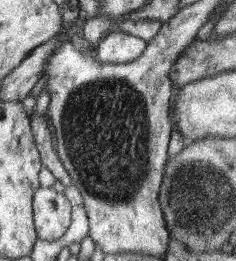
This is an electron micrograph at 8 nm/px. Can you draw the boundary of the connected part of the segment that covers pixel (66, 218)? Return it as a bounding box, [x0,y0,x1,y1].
[35,187,72,240]

